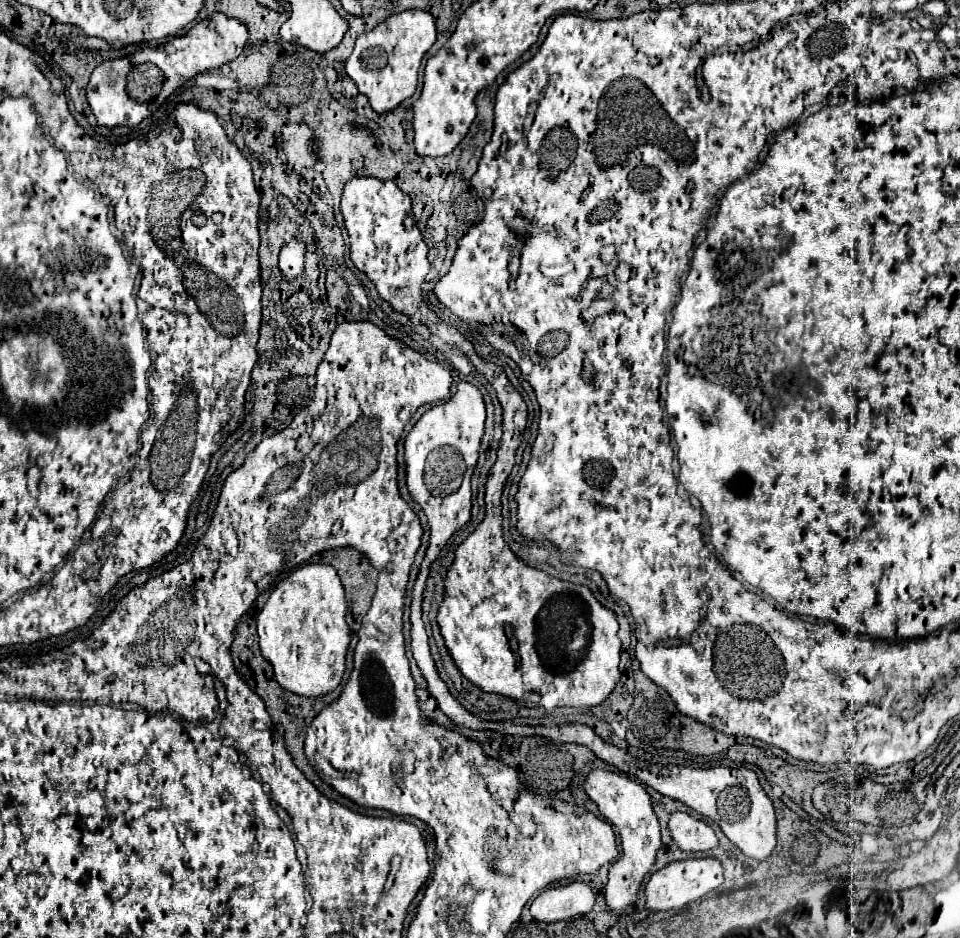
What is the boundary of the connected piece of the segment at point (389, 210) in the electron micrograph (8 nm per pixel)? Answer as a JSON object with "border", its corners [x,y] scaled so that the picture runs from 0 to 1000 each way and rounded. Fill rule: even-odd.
{"border":[[[371,188],[358,200],[354,224],[365,249],[367,279],[371,286],[392,303],[396,318],[400,318],[413,333],[423,337],[438,335],[438,343],[450,352],[450,341],[446,341],[450,330],[440,320],[440,301],[448,290],[446,262],[433,239],[427,243],[421,239],[429,226],[427,209],[421,207],[410,192]]]}

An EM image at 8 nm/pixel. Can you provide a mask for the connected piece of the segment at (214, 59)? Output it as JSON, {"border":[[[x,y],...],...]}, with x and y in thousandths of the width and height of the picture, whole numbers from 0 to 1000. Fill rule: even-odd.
{"border":[[[223,13],[221,17],[208,21],[196,36],[179,41],[173,51],[165,49],[165,51],[154,51],[156,53],[156,66],[165,68],[165,72],[169,75],[177,75],[177,77],[194,77],[196,85],[208,77],[221,75],[221,72],[229,72],[238,66],[242,66],[244,62],[250,60],[250,55],[254,53],[258,43],[258,30],[242,19],[235,19],[231,13]]]}

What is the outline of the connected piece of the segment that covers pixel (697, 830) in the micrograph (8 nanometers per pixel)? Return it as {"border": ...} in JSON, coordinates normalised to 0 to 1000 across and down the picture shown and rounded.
{"border":[[[702,866],[698,870],[698,876],[696,876],[696,883],[698,883],[698,889],[700,889],[700,896],[706,900],[708,906],[715,906],[715,908],[721,908],[721,904],[727,900],[729,904],[738,904],[740,900],[740,887],[742,885],[733,874],[729,872],[723,872],[719,870],[717,866]]]}

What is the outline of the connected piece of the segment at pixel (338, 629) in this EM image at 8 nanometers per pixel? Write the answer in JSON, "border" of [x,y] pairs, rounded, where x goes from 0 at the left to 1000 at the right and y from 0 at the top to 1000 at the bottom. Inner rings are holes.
{"border":[[[319,601],[296,616],[281,633],[273,652],[269,655],[271,695],[283,708],[290,729],[302,738],[327,738],[327,744],[350,736],[360,714],[360,695],[365,687],[365,670],[360,663],[363,640],[358,625],[344,601]]]}

